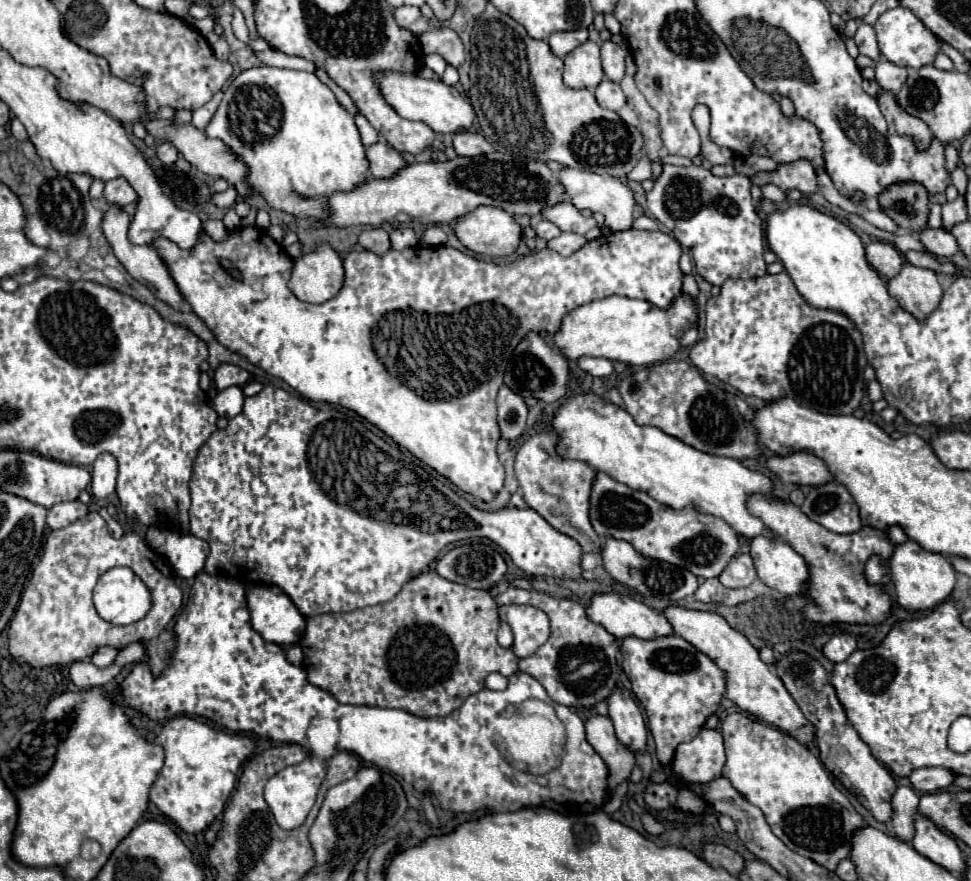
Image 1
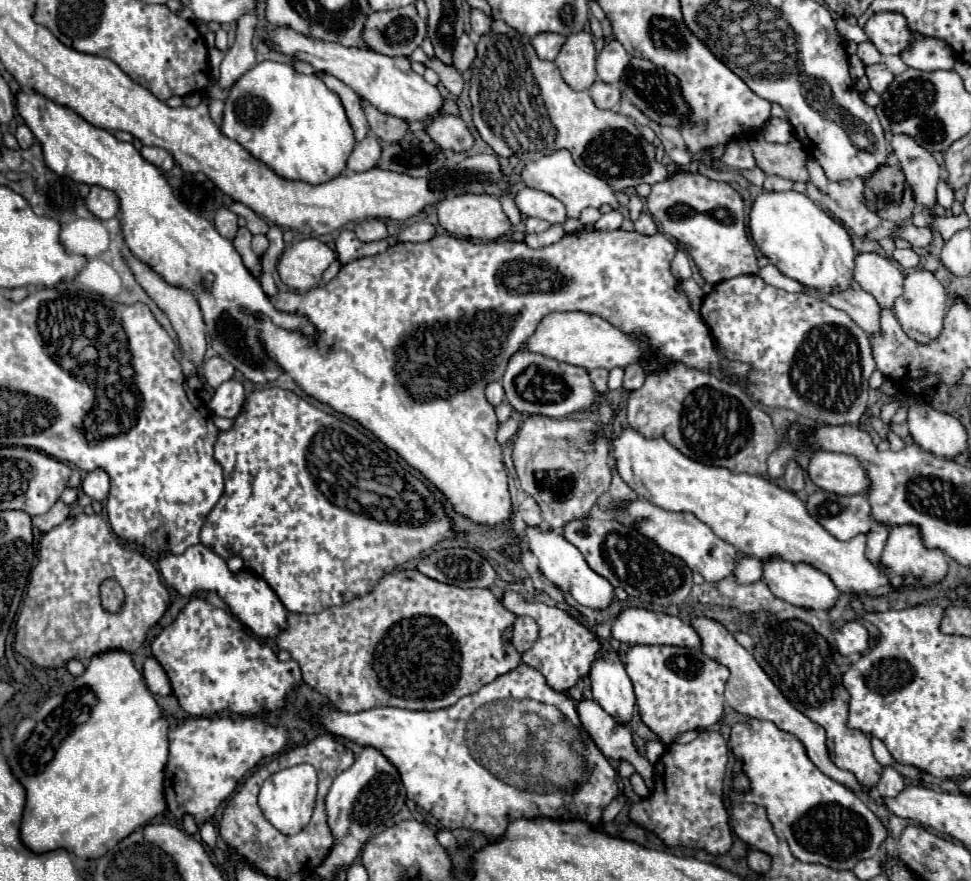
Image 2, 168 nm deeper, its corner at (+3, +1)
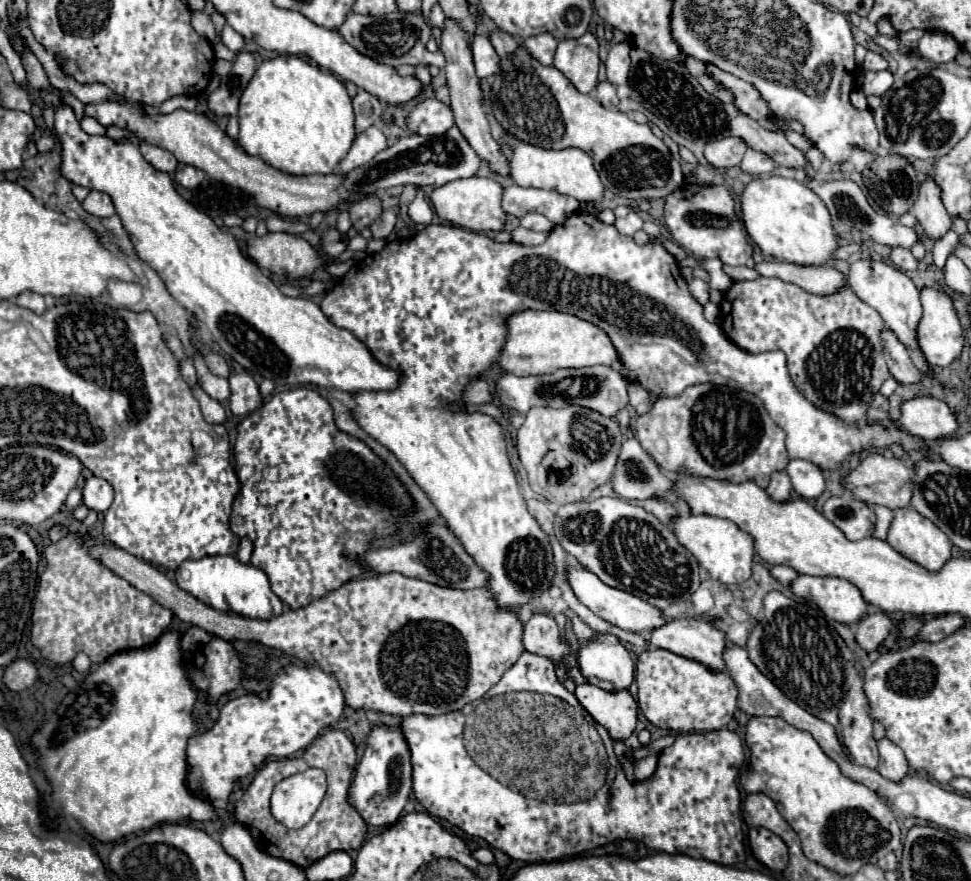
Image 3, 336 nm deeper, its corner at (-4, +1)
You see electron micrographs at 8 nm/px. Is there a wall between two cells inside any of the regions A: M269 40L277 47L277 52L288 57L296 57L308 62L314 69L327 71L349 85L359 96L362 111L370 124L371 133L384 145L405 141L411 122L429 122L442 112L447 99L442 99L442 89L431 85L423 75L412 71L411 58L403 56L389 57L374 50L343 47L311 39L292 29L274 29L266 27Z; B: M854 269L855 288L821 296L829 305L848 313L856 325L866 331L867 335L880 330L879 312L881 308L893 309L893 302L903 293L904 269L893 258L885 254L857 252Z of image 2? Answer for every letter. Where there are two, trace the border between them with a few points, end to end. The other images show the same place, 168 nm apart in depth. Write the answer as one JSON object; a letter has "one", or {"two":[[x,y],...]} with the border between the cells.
{"A":{"two":[[360,98],[363,97],[369,100],[382,113],[403,118],[409,123]]},"B":{"two":[[856,287],[858,286],[866,290],[880,308]]}}

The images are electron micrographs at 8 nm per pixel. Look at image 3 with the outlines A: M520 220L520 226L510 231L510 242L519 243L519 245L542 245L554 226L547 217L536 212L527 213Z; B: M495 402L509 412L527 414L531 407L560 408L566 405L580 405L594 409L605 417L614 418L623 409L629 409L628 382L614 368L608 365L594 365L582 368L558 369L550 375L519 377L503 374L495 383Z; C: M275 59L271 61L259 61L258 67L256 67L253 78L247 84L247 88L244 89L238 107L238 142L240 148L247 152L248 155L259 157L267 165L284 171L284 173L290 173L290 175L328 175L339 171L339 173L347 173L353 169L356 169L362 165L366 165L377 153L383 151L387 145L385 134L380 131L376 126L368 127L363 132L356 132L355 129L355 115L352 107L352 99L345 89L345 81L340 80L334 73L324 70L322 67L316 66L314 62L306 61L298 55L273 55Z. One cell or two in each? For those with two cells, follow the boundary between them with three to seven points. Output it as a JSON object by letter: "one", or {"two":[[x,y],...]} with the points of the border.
{"A":{"two":[[520,226],[522,225],[547,234]]},"B":"one","C":{"two":[[356,132],[346,155],[338,163],[337,170]]}}

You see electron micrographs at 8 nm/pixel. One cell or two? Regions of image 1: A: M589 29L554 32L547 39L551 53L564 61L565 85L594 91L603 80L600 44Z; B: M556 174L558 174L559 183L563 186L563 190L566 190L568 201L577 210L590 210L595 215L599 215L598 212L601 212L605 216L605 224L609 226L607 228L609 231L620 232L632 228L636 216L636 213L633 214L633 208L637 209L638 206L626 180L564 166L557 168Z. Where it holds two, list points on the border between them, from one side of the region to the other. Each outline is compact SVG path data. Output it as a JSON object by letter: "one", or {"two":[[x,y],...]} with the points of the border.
{"A":{"two":[[592,37],[577,45],[563,59]]},"B":"one"}

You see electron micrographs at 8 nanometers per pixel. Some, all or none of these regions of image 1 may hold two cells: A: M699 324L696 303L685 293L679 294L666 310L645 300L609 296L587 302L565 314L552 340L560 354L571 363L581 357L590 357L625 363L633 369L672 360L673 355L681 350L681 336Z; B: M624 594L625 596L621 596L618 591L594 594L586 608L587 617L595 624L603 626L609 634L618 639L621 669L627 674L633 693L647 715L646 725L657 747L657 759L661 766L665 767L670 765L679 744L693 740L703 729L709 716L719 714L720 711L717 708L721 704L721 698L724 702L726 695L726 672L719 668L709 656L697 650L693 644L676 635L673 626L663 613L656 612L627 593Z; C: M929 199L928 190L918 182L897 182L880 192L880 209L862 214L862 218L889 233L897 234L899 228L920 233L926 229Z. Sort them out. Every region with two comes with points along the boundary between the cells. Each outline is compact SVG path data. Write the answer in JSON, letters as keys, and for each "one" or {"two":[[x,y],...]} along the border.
{"A":"one","B":{"two":[[675,635],[650,639],[629,635],[619,642]]},"C":{"two":[[879,209],[886,213],[900,227]]}}

